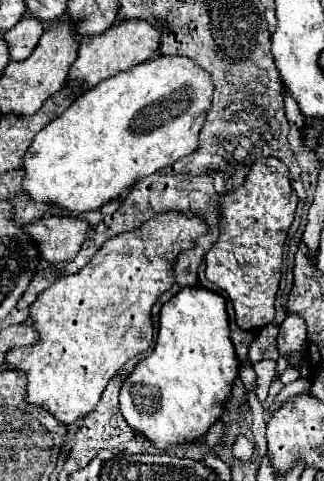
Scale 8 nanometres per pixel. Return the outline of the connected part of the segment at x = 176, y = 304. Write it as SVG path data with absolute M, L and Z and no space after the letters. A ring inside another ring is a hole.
M184 287L160 309L160 325L154 351L146 357L146 367L134 367L130 377L122 383L120 411L126 423L144 433L158 449L168 449L178 443L200 439L208 427L220 419L224 401L230 397L232 383L238 375L238 357L230 341L228 313L224 297L206 287Z

